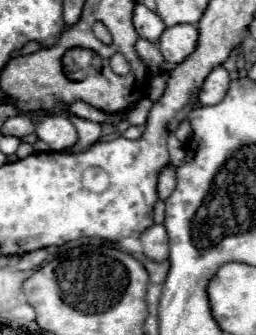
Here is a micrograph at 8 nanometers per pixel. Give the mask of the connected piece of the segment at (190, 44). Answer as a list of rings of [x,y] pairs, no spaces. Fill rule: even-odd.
[[[176,24],[166,28],[160,36],[160,52],[164,60],[172,66],[184,62],[196,48],[198,30],[192,24]]]

